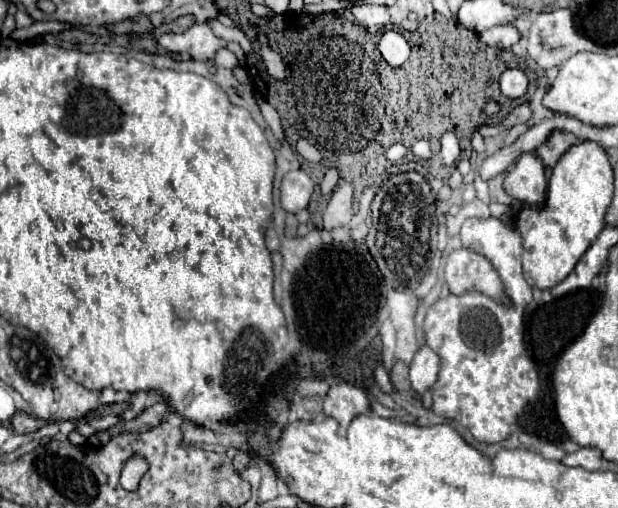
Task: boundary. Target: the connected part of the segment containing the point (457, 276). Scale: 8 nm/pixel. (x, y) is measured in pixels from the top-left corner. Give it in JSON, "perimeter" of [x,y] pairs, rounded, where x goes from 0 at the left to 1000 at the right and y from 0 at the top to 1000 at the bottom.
{"perimeter":[[[741,490],[725,502],[722,561],[735,581],[773,573],[812,600],[825,600],[825,589],[816,573],[806,533],[796,526],[796,518],[786,506],[761,490]]]}

